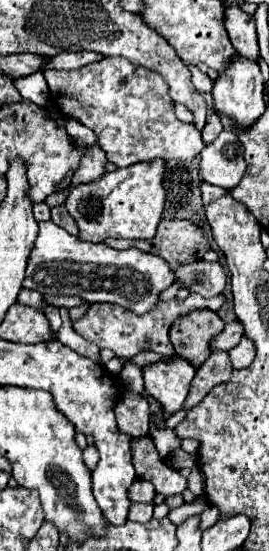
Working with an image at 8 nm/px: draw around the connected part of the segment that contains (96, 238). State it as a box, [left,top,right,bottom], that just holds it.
[64,158,166,244]

